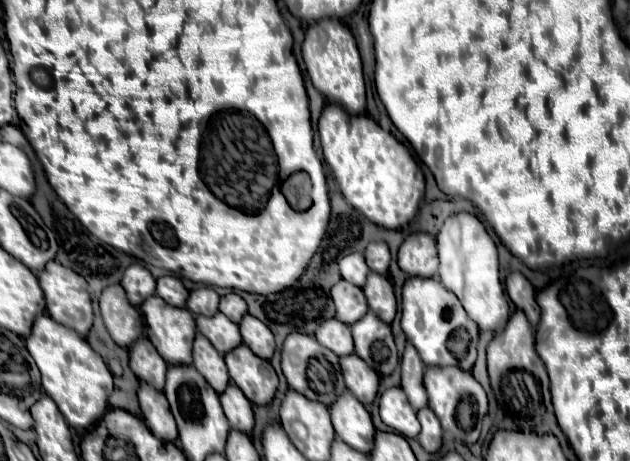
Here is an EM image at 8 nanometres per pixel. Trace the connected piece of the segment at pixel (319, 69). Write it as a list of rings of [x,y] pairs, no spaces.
[[[321,20],[307,28],[303,40],[303,60],[307,64],[307,74],[317,88],[317,92],[329,102],[337,104],[347,114],[359,116],[365,114],[367,94],[365,94],[365,76],[361,56],[355,44],[353,34],[339,20]]]

